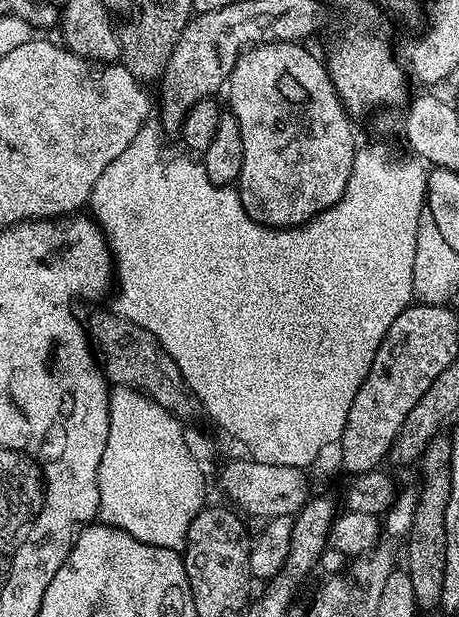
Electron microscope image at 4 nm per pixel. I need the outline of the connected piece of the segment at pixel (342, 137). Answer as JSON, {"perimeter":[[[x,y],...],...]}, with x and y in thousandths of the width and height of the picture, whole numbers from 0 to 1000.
{"perimeter":[[[566,70],[560,76],[547,76],[519,91],[514,105],[505,112],[497,130],[497,149],[501,147],[499,185],[523,196],[523,222],[532,229],[532,267],[523,274],[514,292],[514,308],[527,323],[527,332],[536,340],[536,350],[566,361],[575,368],[656,368],[660,361],[682,355],[699,342],[712,342],[749,313],[758,300],[758,287],[767,280],[767,261],[776,233],[771,233],[771,212],[763,207],[765,188],[745,170],[732,144],[719,130],[719,118],[708,100],[702,102],[658,70]]]}

